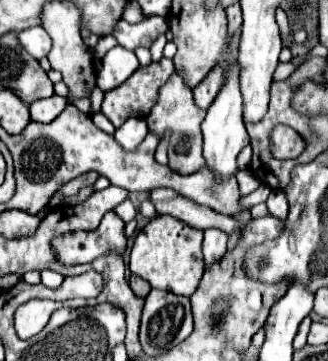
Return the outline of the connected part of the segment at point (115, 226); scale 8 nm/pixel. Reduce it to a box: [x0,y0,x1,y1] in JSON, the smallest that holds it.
[52,212,127,266]

